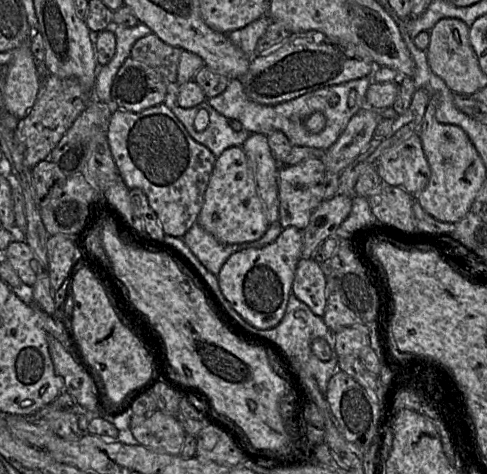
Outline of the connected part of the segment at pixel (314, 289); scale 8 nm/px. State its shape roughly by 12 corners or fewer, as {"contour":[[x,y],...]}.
{"contour":[[312,258],[298,261],[291,292],[322,317],[326,278]]}

